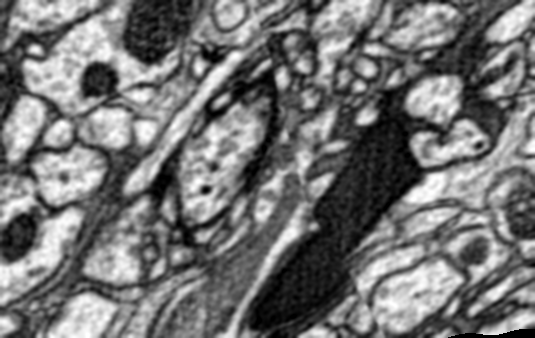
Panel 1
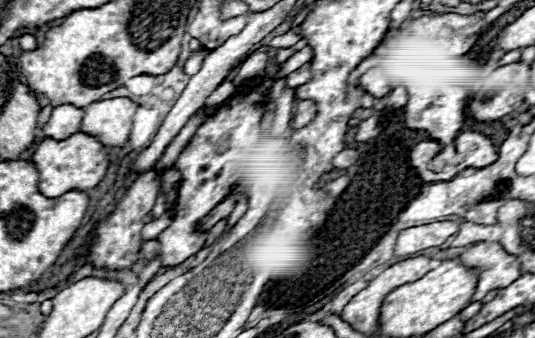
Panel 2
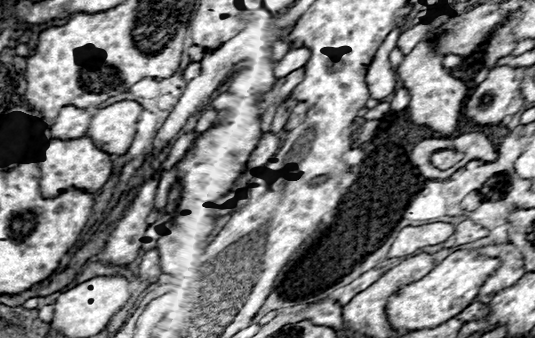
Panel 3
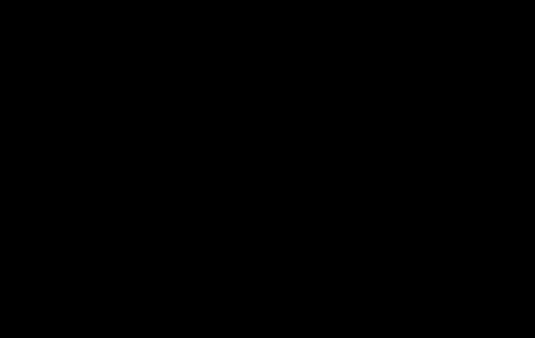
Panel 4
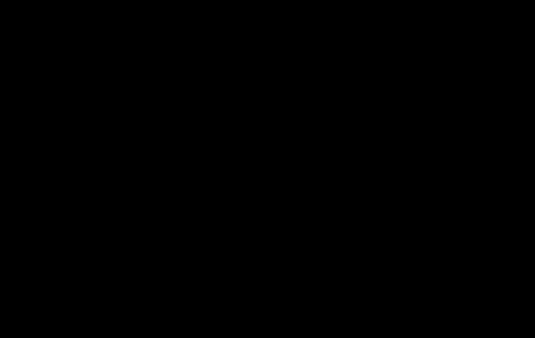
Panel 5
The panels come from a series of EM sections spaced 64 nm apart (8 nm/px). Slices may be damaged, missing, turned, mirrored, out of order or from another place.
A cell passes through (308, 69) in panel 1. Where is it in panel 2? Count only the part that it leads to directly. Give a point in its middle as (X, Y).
(300, 78)

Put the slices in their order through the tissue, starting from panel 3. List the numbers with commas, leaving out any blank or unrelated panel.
3, 2, 1

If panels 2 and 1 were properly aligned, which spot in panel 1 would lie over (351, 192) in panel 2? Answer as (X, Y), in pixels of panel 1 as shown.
(347, 183)

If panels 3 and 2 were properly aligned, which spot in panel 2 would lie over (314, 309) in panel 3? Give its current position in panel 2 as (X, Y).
(313, 313)

